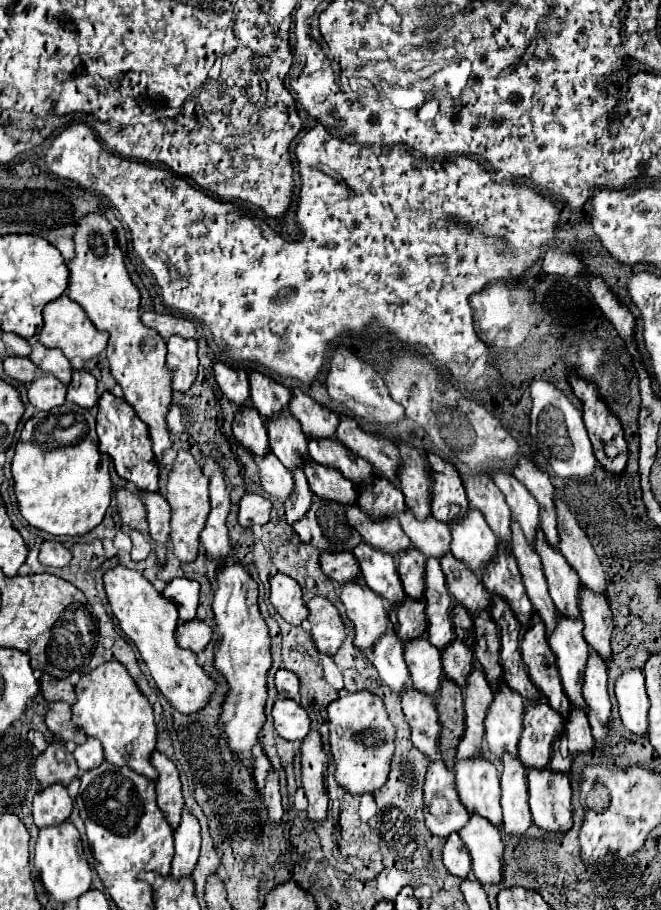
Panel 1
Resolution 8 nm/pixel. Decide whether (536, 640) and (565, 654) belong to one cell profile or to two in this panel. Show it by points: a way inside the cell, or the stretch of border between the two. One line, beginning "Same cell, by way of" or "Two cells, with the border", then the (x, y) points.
Two cells, with the border (547, 635), (548, 643), (552, 648), (553, 654), (556, 656), (564, 693), (570, 699), (571, 706)

